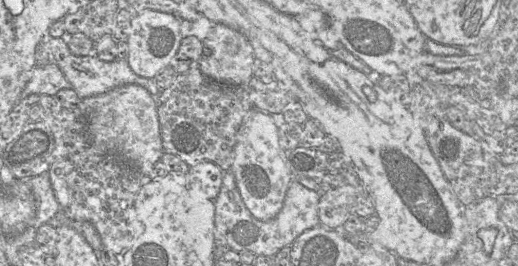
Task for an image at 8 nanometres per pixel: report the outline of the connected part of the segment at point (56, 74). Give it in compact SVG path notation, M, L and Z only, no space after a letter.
M56 63L35 66L30 80L26 83L18 102L31 94L55 96L61 89L72 88Z

